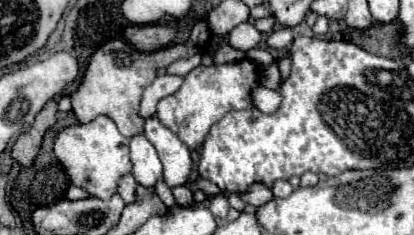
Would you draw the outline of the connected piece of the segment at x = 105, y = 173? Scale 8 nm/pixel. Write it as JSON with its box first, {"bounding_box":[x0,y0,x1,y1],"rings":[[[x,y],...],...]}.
{"bounding_box":[54,116,132,200],"rings":[[[98,116],[88,124],[76,124],[60,130],[54,140],[54,154],[66,168],[74,186],[86,188],[90,196],[108,200],[116,194],[116,180],[120,180],[120,176],[132,168],[128,158],[128,144],[130,138],[122,136],[108,116]]]}

